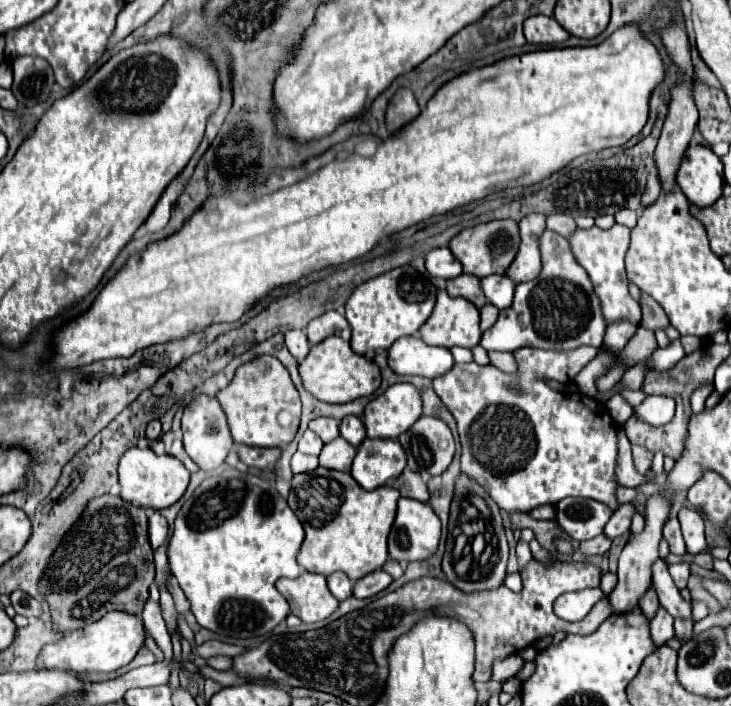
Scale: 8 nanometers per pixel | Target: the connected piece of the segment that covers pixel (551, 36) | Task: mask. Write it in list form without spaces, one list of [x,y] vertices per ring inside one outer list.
[[[547,15],[527,17],[523,23],[523,33],[527,43],[535,43],[535,45],[561,43],[569,37],[569,33],[553,17],[547,17]]]

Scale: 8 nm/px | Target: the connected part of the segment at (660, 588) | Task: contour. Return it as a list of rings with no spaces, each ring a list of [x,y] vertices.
[[[657,561],[653,565],[653,581],[655,581],[655,589],[659,595],[659,603],[673,615],[673,617],[681,617],[681,619],[693,619],[691,613],[691,601],[685,601],[675,585],[675,581],[671,579],[669,571],[667,571],[667,563],[665,561]]]

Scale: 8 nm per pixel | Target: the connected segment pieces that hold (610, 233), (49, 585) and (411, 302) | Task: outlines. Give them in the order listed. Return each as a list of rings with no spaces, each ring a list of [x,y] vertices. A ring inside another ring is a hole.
[[[593,225],[591,229],[577,229],[569,237],[575,259],[589,273],[595,293],[601,299],[601,307],[603,307],[603,315],[605,315],[607,323],[613,323],[615,319],[631,319],[631,323],[637,325],[641,319],[641,307],[629,295],[629,289],[627,289],[627,275],[625,275],[625,263],[623,263],[625,253],[627,253],[629,233],[631,233],[631,229],[627,229],[623,225],[613,225],[607,231]]]
[[[101,495],[87,503],[81,519],[69,529],[61,545],[53,553],[45,573],[39,579],[39,593],[49,603],[51,609],[51,629],[59,633],[69,633],[73,629],[83,629],[87,623],[103,617],[105,611],[121,609],[133,615],[143,611],[145,601],[149,599],[149,585],[155,579],[153,549],[147,537],[147,515],[143,507],[135,507],[121,497]]]
[[[411,265],[397,267],[359,285],[345,303],[345,317],[353,329],[353,351],[365,355],[375,349],[389,349],[399,337],[415,335],[435,307],[435,293],[433,283]]]

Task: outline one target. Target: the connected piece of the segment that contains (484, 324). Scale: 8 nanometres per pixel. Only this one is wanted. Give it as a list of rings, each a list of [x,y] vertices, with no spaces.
[[[489,303],[479,309],[481,313],[481,331],[487,331],[495,321],[497,321],[497,315],[499,315],[499,309],[497,307],[489,307]]]

